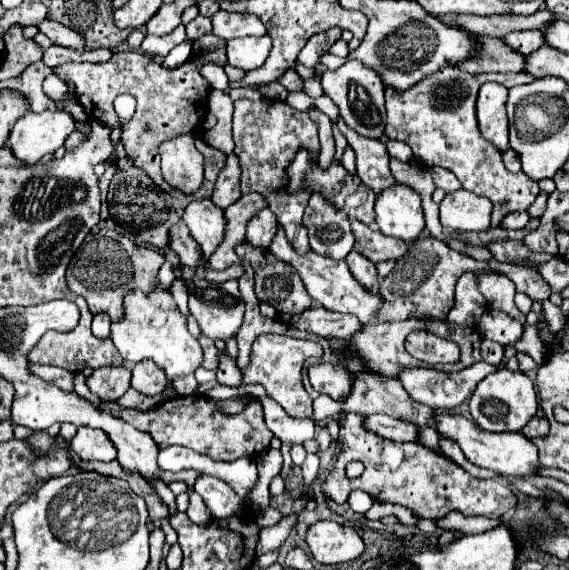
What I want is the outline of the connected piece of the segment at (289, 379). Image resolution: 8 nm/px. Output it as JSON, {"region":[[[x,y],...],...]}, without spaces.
{"region":[[[260,335],[256,343],[252,345],[252,363],[242,371],[244,375],[244,385],[248,383],[262,383],[268,391],[268,395],[278,401],[290,417],[298,419],[312,419],[314,409],[312,409],[312,397],[306,393],[302,385],[302,367],[304,361],[310,357],[322,357],[324,349],[314,343],[314,341],[304,341],[304,339],[294,339],[286,335]]]}

